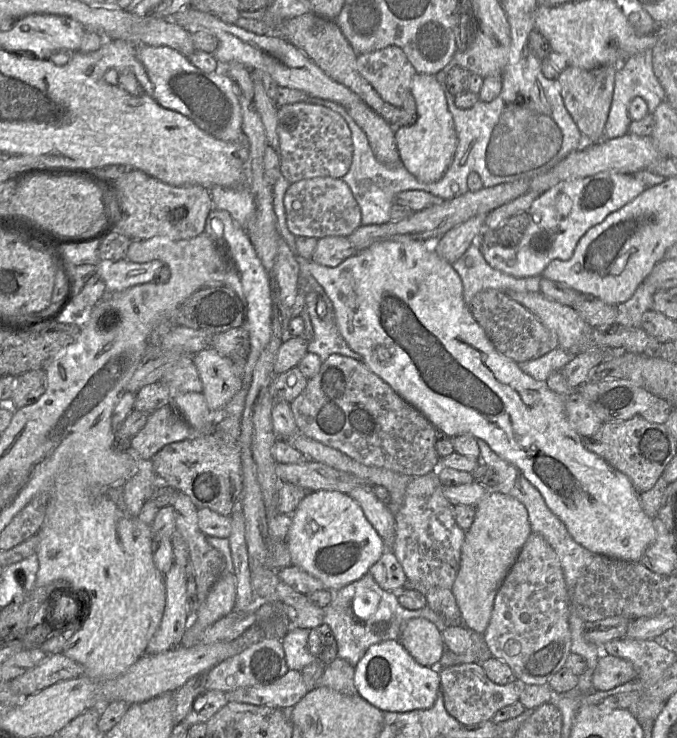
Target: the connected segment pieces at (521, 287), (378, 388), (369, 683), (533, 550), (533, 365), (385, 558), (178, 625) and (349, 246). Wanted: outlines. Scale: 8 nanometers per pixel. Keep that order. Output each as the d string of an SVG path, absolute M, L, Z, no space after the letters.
M471 245L470 252L465 252L453 263L454 270L461 278L463 285L463 299L468 306L472 298L479 291L493 289L504 294L509 292L540 292L540 276L518 278L508 275L490 266L485 260L478 246Z
M340 354L330 355L322 362L319 373L308 380L305 390L290 403L290 408L301 433L364 465L383 467L410 477L424 476L438 468L440 457L435 448L438 430L364 362Z
M399 640L371 645L355 666L355 686L369 703L384 712L409 712L431 708L441 688L439 671L417 662Z
M532 532L495 597L484 639L492 656L507 663L528 684L547 684L571 653L570 596L560 560L550 544Z
M555 348L542 356L518 363L518 367L535 380L546 381L553 372L570 363L573 357L566 350Z
M387 550L369 569L377 584L388 591L399 592L408 584L406 573L396 555Z
M174 564L164 576L166 604L160 626L150 639L146 653L158 654L180 644L191 622L187 576Z
M328 236L318 240L311 259L323 266L335 267L356 254L357 248L346 236Z

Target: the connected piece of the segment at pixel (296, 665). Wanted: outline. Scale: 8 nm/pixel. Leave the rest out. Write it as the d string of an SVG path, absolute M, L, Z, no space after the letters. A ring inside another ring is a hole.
M291 624L290 631L282 640L286 662L291 670L302 671L317 658L308 650L309 630Z

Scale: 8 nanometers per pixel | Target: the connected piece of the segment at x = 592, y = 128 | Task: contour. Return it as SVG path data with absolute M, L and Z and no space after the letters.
M605 64L594 69L568 66L559 74L558 80L561 84L564 104L581 134L586 141L591 143L598 143L605 136L616 71L617 66L615 64Z

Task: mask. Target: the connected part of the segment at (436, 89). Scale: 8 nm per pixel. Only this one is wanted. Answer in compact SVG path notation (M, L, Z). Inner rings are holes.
M417 72L412 79L410 92L416 103L416 120L410 125L394 128L399 158L404 167L420 182L436 182L446 172L457 147L453 117L436 75Z

